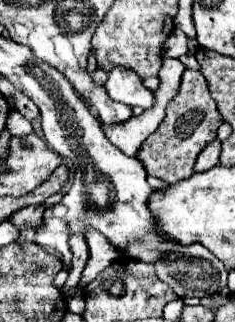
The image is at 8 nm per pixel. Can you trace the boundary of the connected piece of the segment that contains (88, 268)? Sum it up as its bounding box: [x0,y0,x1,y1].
[79,229,119,289]

